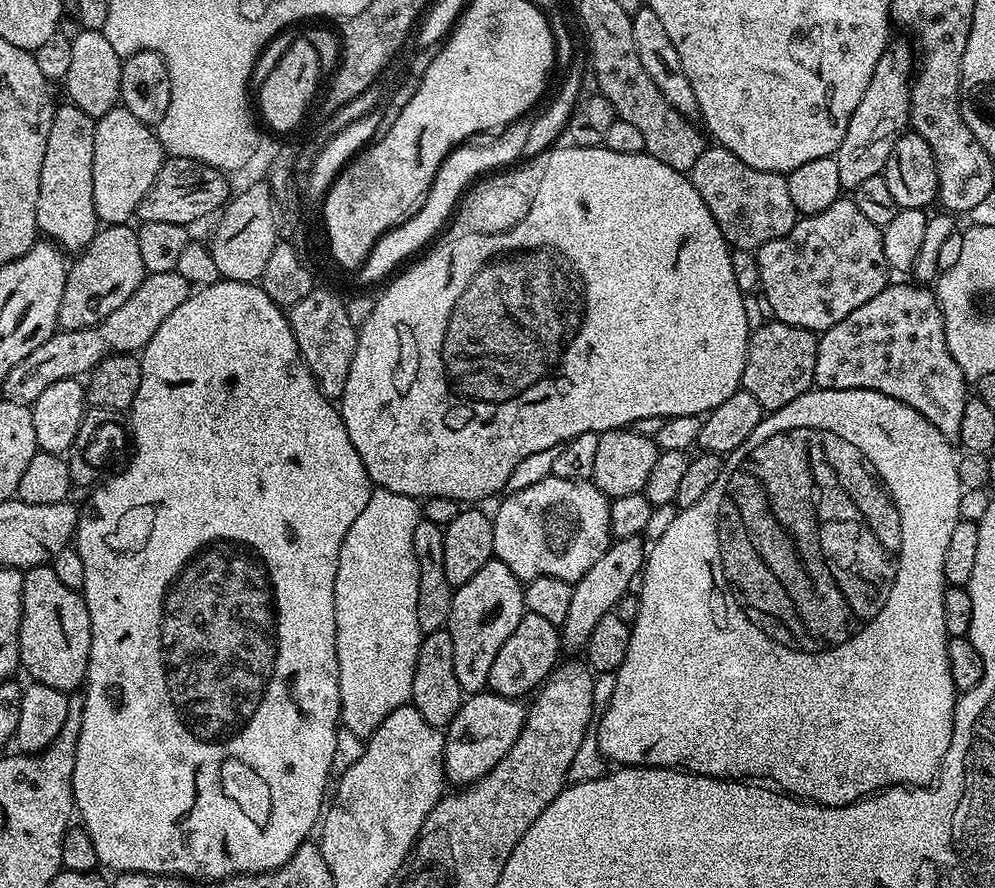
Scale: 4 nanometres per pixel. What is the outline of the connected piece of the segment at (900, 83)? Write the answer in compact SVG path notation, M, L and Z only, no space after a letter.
M889 43L888 49L878 58L874 78L858 102L858 110L850 114L846 134L840 143L835 159L838 162L838 178L844 190L854 190L866 182L866 178L881 175L888 164L894 146L909 127L911 83L914 79L914 48L911 43Z

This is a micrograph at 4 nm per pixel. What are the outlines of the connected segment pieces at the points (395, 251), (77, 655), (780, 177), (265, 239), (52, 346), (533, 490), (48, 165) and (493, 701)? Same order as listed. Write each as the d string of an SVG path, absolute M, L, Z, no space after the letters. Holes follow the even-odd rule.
M528 118L514 120L497 135L501 135L497 140L492 140L489 144L476 144L480 142L472 142L467 146L455 148L448 155L448 159L445 160L444 165L438 170L438 174L428 191L426 202L422 206L422 210L418 210L418 214L411 216L405 224L400 224L397 228L390 229L374 245L371 252L367 253L358 275L364 280L382 279L381 281L383 281L389 275L387 272L395 264L401 263L400 265L403 265L409 258L415 257L449 223L454 209L459 205L462 197L465 195L466 189L473 181L483 177L485 174L491 173L493 170L500 170L505 166L515 165L519 161L516 159L521 159L524 156L526 138L530 134L531 125L532 120ZM407 256L412 257L407 258Z
M39 564L37 568L30 568L24 572L24 581L22 582L22 618L20 619L20 668L28 671L28 680L41 684L42 686L50 686L54 690L65 694L75 693L87 681L88 678L88 659L90 658L90 642L92 635L90 634L90 614L86 610L86 602L80 592L70 590L70 586L65 586L58 578L58 574L54 574L54 570L47 564Z
M705 146L698 162L694 162L690 179L732 248L755 252L766 242L774 242L774 238L790 234L797 222L798 213L790 198L787 175L754 170L754 166L746 166L746 162L730 154L730 150Z
M264 182L251 185L250 190L238 193L229 199L219 213L216 233L210 239L212 257L218 265L221 277L234 282L251 284L259 281L266 270L266 264L274 250L278 235L278 223L275 216L272 189Z
M150 272L144 277L144 281L100 324L95 324L92 328L83 328L66 332L56 331L49 340L42 342L34 354L26 354L14 370L2 381L4 388L3 395L9 400L16 400L20 404L31 405L32 401L46 390L46 386L54 386L54 382L63 380L75 380L84 378L91 373L92 369L104 359L105 356L113 352L116 354L136 354L143 350L154 338L154 330L162 326L162 322L182 302L186 302L194 291L193 285L182 278L182 274L175 272Z
M550 475L542 478L535 486L526 486L526 490L507 493L492 516L494 530L495 559L506 562L510 570L522 582L539 576L562 578L575 582L606 554L612 531L610 530L610 500L596 485L586 480L567 480Z
M61 103L50 122L50 135L46 137L46 154L42 158L42 174L38 178L38 206L36 207L36 226L41 237L47 238L57 248L68 254L79 254L98 231L98 221L94 210L94 130L96 120L86 114L77 104Z
M491 690L477 692L461 703L458 714L444 732L444 774L452 786L467 786L481 780L518 742L526 708L520 700L505 700Z

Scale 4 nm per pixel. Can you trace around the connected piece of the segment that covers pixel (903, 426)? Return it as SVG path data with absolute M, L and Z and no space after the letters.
M813 387L803 392L794 402L782 406L777 412L765 415L760 424L733 452L727 453L726 459L720 465L720 473L714 486L694 502L694 506L681 508L677 511L674 522L667 527L666 532L658 538L647 553L642 573L644 581L638 593L640 605L638 618L632 623L630 634L630 650L626 650L626 658L616 673L614 694L607 705L602 708L595 725L598 750L605 761L616 766L631 766L634 768L679 768L689 772L697 772L702 778L739 779L770 778L781 788L781 791L795 796L797 799L823 804L825 807L838 809L842 805L852 804L865 796L873 795L886 788L897 786L928 786L939 777L940 768L944 764L946 754L952 741L952 727L956 713L958 693L948 661L949 634L946 630L946 618L942 618L942 598L946 581L944 578L944 559L946 546L950 542L950 533L961 519L959 500L962 493L958 482L957 453L952 453L953 441L947 440L918 410L914 410L906 402L898 402L898 398L890 398L886 394L878 394L874 390L830 390L829 388Z

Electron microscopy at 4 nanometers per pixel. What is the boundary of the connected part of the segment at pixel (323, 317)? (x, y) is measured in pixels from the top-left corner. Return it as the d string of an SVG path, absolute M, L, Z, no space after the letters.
M316 286L306 298L291 307L287 318L298 342L300 356L308 364L320 392L333 402L339 401L346 390L346 378L350 374L350 362L354 362L358 335L358 329L346 315L345 301L339 300L334 293L327 292L321 286Z

